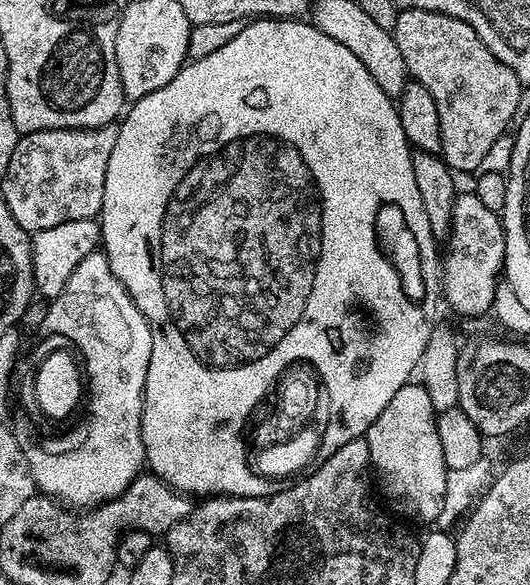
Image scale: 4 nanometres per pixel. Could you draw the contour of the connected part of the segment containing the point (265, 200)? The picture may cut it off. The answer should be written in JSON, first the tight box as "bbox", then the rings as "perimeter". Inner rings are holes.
{"bbox":[99,17,439,499],"perimeter":[[[297,17],[292,19],[258,18],[256,20],[257,27],[242,26],[241,34],[233,37],[231,41],[227,41],[227,45],[215,49],[215,53],[211,53],[202,59],[186,62],[185,66],[181,68],[181,72],[173,80],[167,81],[167,85],[163,85],[163,89],[155,89],[155,93],[151,93],[145,99],[136,100],[130,106],[133,108],[130,111],[128,108],[124,112],[124,118],[120,120],[117,127],[115,149],[111,149],[111,161],[107,161],[107,181],[103,189],[103,205],[99,216],[101,243],[103,244],[103,250],[109,262],[111,273],[124,285],[125,292],[129,294],[129,300],[139,309],[139,313],[143,313],[143,317],[149,322],[149,328],[153,331],[153,356],[149,362],[147,381],[145,382],[145,413],[141,416],[141,436],[145,442],[145,462],[148,464],[148,470],[164,479],[174,491],[190,493],[195,497],[200,491],[209,491],[205,493],[224,493],[226,496],[238,499],[243,497],[263,497],[267,493],[267,487],[265,487],[266,476],[256,470],[253,472],[249,468],[248,457],[241,452],[241,426],[244,425],[245,419],[247,423],[247,416],[250,414],[251,409],[246,402],[243,402],[244,404],[233,403],[233,391],[252,393],[263,390],[275,380],[274,377],[279,376],[277,374],[280,371],[281,374],[288,372],[291,365],[312,365],[314,368],[317,366],[321,370],[319,379],[327,388],[327,395],[329,391],[329,396],[327,396],[329,418],[323,424],[324,431],[321,437],[321,445],[325,453],[338,451],[348,439],[360,436],[363,429],[368,428],[378,411],[382,411],[385,408],[385,403],[391,401],[393,394],[414,378],[423,357],[423,349],[427,338],[425,311],[437,310],[439,307],[439,299],[431,299],[431,295],[427,293],[427,285],[423,285],[421,280],[421,255],[431,255],[434,250],[433,242],[435,242],[435,236],[432,227],[427,225],[423,197],[417,194],[415,173],[411,170],[411,143],[408,138],[403,137],[401,117],[395,113],[394,100],[387,97],[385,92],[378,88],[375,77],[371,77],[367,73],[367,69],[361,65],[361,62],[353,58],[352,53],[345,50],[343,45],[332,42],[325,33],[314,27],[312,22],[307,21],[305,25],[301,24],[301,22],[302,20]],[[193,370],[197,370],[197,395],[199,398],[205,399],[205,415],[193,415],[192,401],[181,399],[180,393],[177,392],[184,389],[185,382],[189,379],[189,371]]]}

